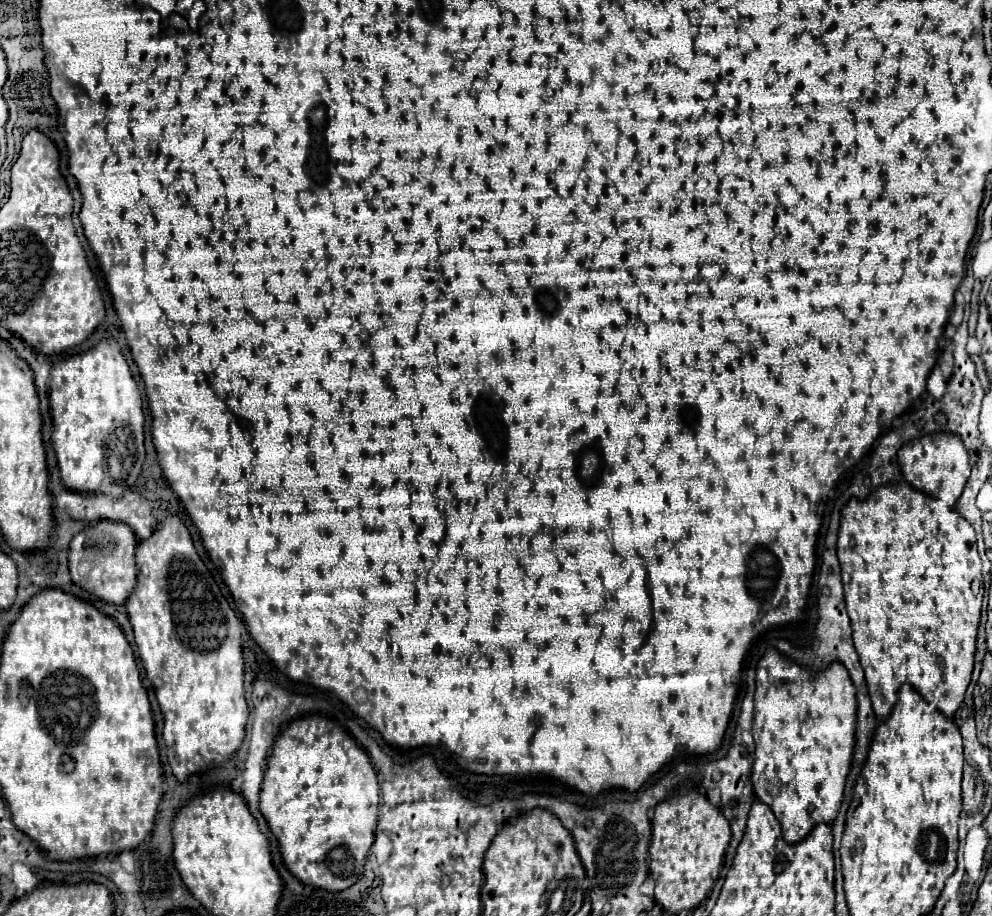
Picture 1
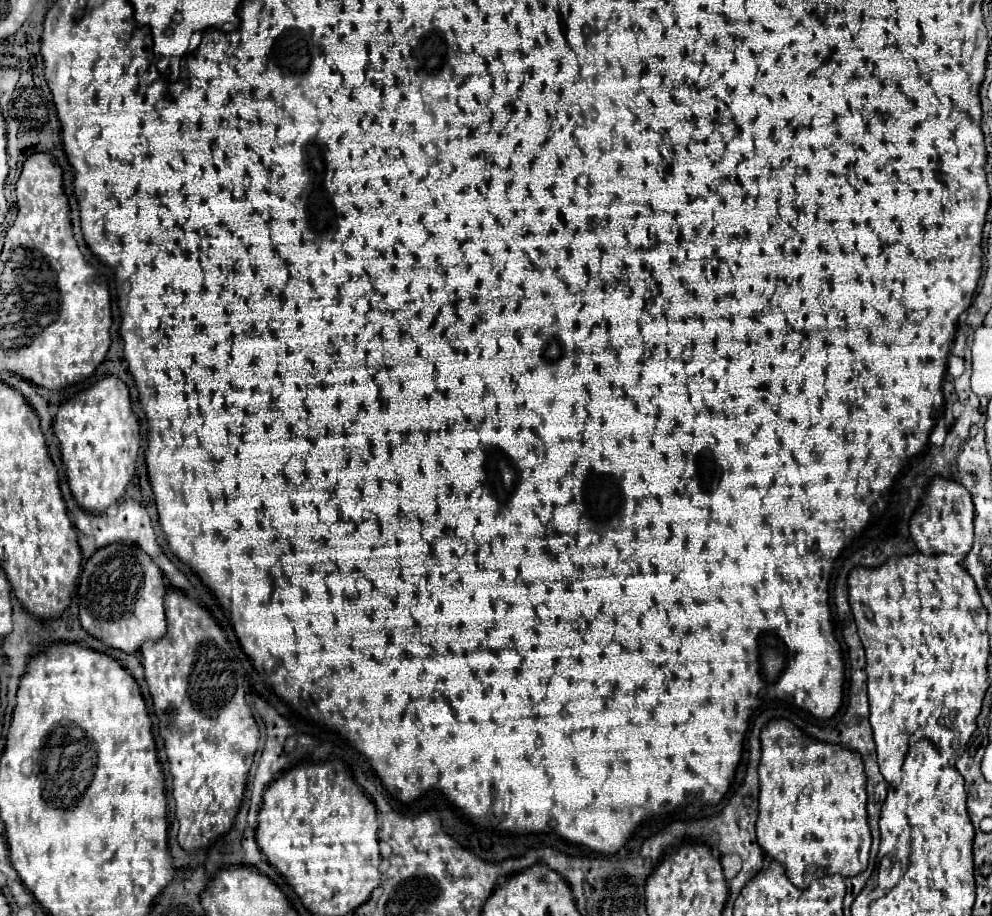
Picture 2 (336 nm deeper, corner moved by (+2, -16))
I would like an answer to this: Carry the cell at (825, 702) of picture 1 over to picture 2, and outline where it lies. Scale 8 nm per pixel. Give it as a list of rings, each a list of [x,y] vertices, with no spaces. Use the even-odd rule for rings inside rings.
[[[772,720],[762,728],[762,760],[758,766],[758,774],[760,774],[760,812],[758,812],[758,820],[756,820],[756,832],[758,832],[758,844],[760,848],[766,852],[766,856],[770,856],[772,860],[780,862],[786,866],[786,874],[790,876],[790,882],[802,890],[806,890],[810,886],[812,880],[818,880],[822,876],[828,874],[842,874],[844,878],[848,876],[858,876],[860,872],[864,872],[868,868],[868,856],[870,856],[870,828],[868,828],[868,814],[866,814],[866,774],[862,768],[862,758],[854,756],[854,752],[846,752],[846,748],[840,746],[832,746],[826,742],[818,742],[808,738],[806,734],[802,734],[792,722],[788,720]]]

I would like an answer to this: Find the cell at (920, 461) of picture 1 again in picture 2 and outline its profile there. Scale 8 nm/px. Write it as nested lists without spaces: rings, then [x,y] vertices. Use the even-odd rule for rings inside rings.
[[[934,478],[924,494],[922,506],[910,520],[910,534],[920,552],[930,556],[954,554],[964,560],[974,544],[974,504],[970,492],[962,484],[946,478]]]

